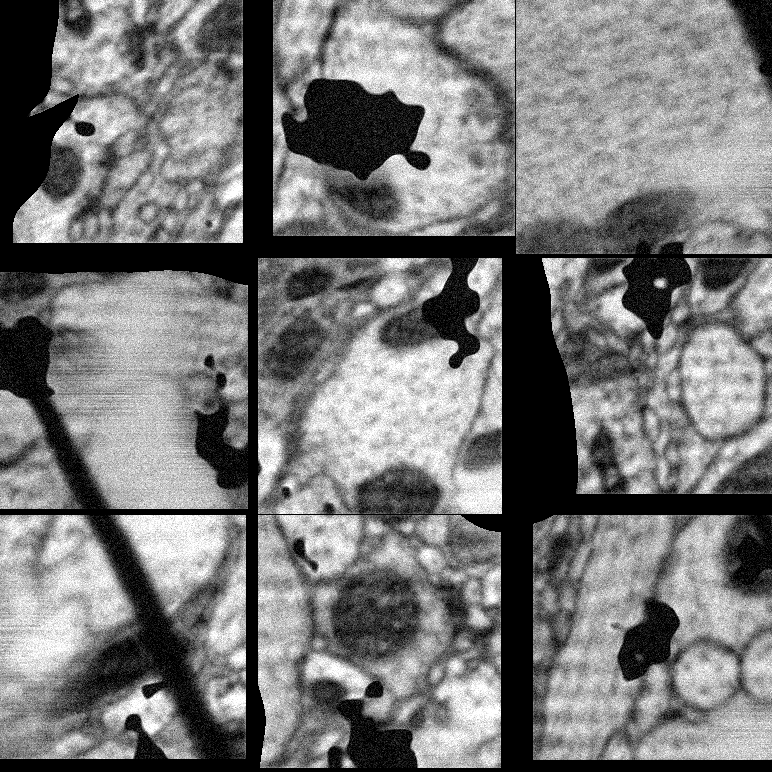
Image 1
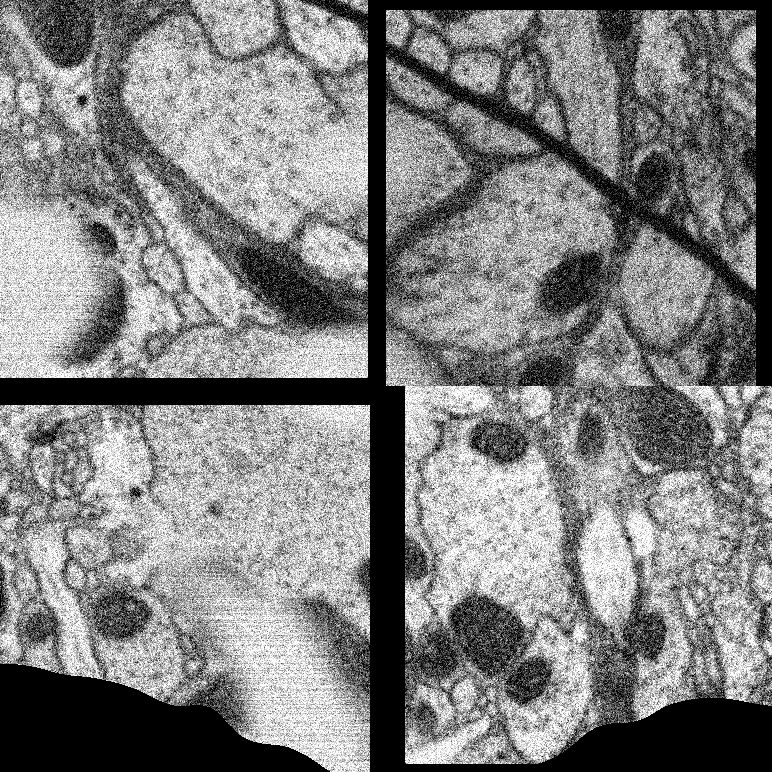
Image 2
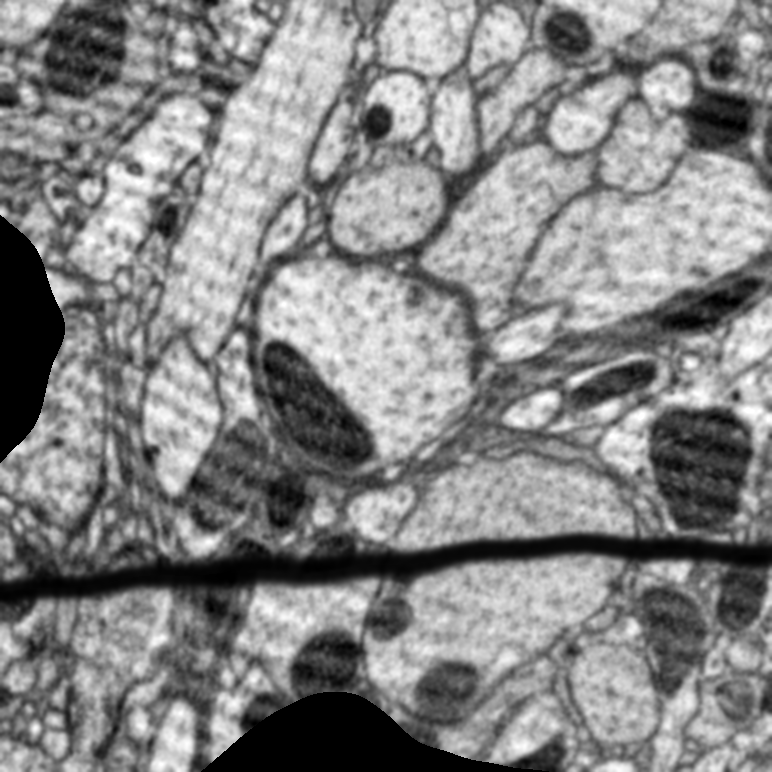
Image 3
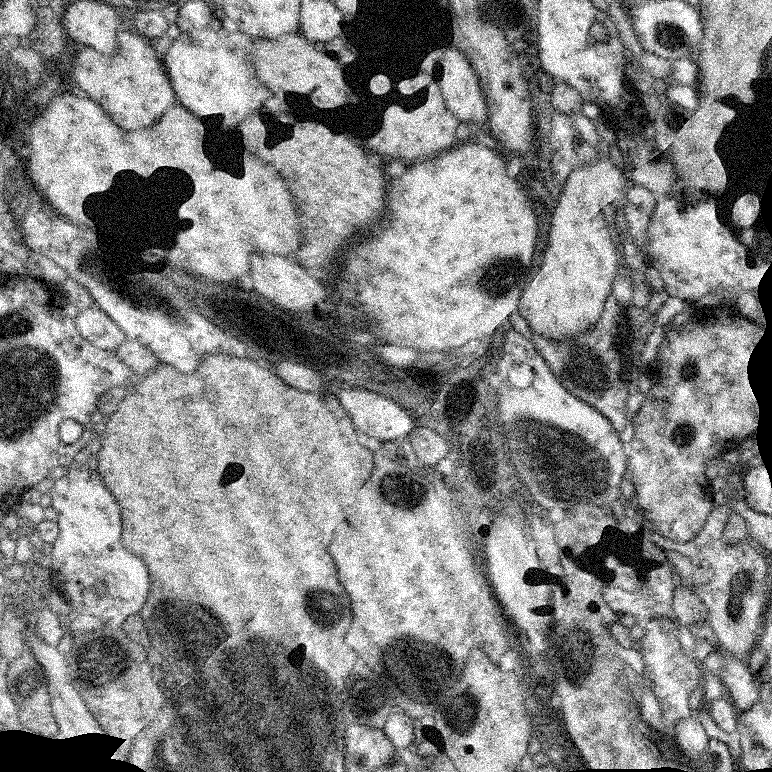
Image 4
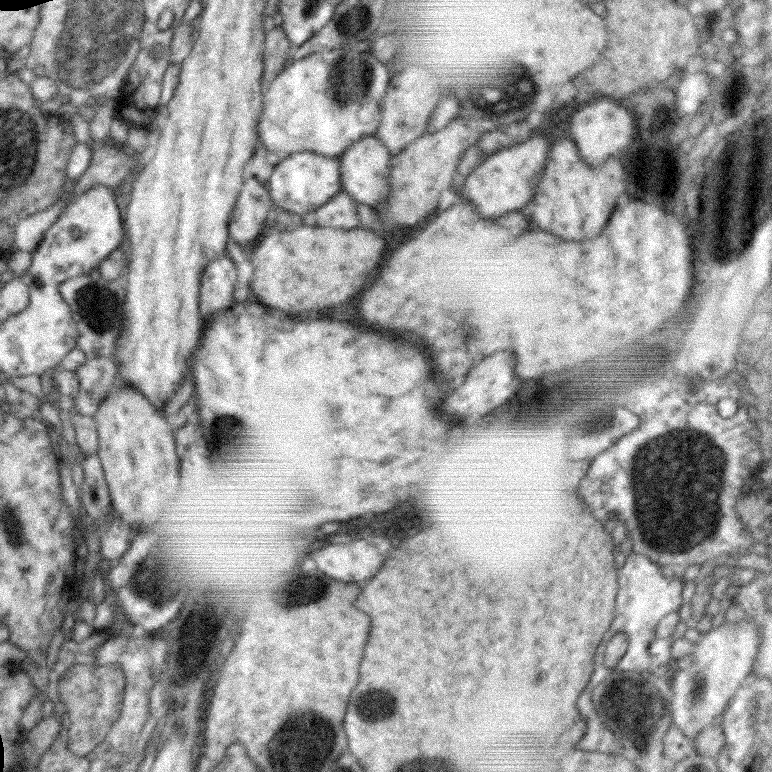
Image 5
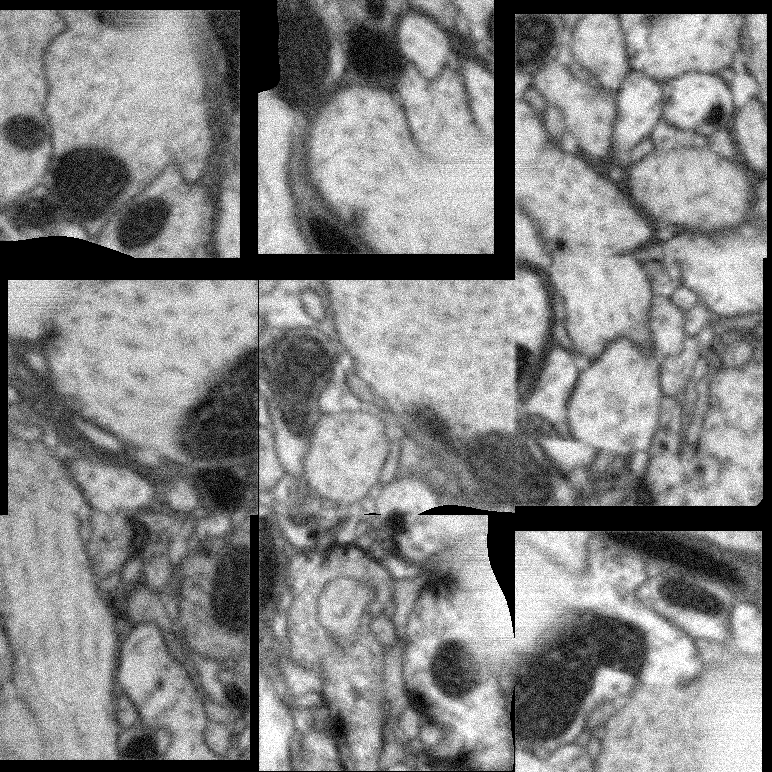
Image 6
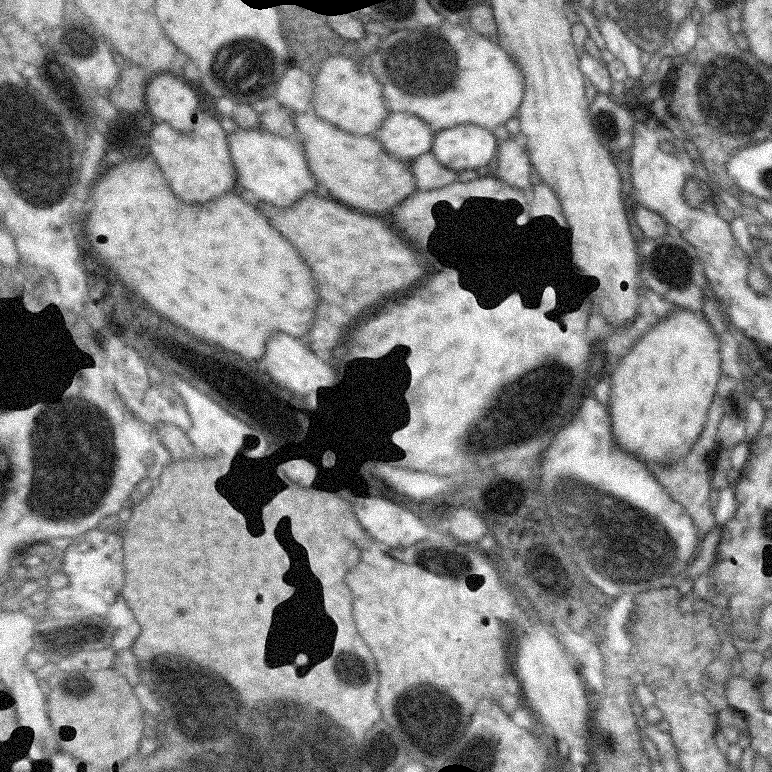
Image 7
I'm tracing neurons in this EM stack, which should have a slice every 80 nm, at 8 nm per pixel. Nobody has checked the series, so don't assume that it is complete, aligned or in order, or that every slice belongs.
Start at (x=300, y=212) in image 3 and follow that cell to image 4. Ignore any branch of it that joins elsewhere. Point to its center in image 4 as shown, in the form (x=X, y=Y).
(x=461, y=88)

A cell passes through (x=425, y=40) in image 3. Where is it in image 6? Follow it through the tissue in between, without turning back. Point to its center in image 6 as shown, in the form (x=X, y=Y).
(x=672, y=28)

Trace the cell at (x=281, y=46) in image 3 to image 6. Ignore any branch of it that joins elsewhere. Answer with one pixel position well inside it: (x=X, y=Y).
(x=64, y=644)

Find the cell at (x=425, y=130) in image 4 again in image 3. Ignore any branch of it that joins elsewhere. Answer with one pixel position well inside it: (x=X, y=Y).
(x=362, y=214)

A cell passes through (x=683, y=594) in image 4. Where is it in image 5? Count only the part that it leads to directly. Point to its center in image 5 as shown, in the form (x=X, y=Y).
(x=40, y=739)

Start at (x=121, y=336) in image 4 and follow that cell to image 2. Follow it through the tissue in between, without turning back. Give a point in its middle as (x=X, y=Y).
(x=158, y=265)

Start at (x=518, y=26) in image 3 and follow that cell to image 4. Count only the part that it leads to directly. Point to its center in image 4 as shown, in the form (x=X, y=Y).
(x=260, y=0)

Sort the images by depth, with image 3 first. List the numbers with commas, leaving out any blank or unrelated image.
3, 6, 5, 1, 7, 2, 4

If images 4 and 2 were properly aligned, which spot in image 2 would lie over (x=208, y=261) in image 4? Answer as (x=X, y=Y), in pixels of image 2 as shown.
(x=269, y=227)

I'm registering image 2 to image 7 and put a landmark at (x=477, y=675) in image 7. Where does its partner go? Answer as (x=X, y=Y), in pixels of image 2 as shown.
(x=538, y=591)

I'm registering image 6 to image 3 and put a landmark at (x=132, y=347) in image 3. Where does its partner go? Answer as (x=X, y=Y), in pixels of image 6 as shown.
(x=677, y=374)

